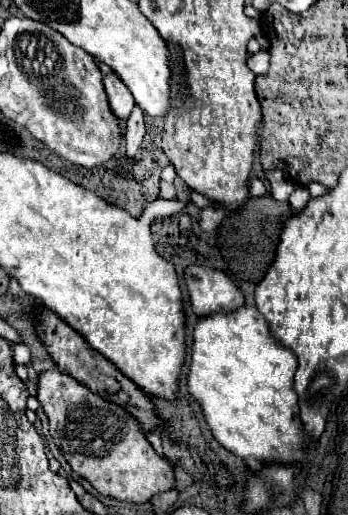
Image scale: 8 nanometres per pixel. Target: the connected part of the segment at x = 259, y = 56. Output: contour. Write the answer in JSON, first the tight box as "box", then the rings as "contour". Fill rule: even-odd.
{"box":[249,50,269,76],"contour":[[[265,50],[251,54],[251,56],[249,56],[249,68],[251,68],[257,76],[265,74],[265,72],[269,70],[269,54],[267,54]]]}

